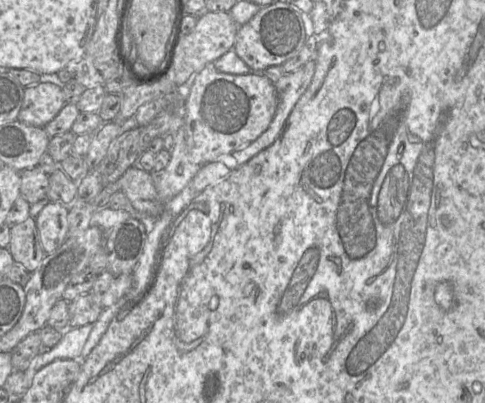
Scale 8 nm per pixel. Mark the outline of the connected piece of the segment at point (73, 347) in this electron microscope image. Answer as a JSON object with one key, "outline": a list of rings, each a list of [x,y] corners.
{"outline":[[[93,324],[67,328],[60,341],[49,350],[42,350],[24,372],[35,374],[44,366],[59,359],[79,359],[91,333]]]}

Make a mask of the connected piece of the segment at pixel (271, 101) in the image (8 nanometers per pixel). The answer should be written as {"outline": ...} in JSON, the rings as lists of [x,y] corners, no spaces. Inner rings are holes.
{"outline":[[[208,63],[191,79],[185,100],[185,140],[190,159],[202,166],[255,141],[277,109],[274,84],[261,72],[229,74]]]}

